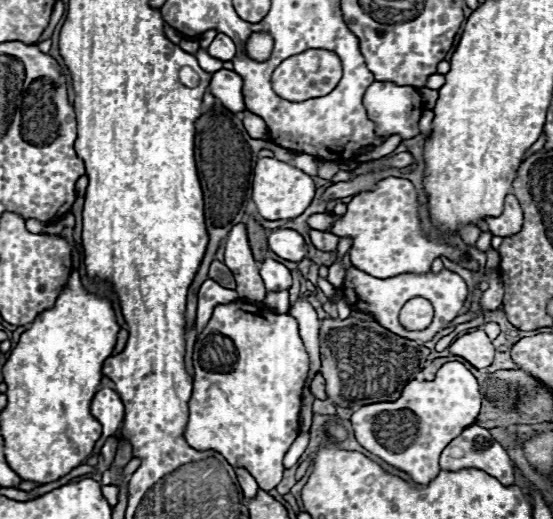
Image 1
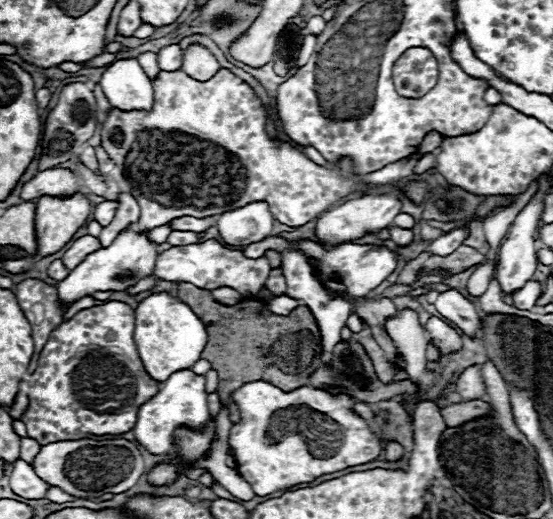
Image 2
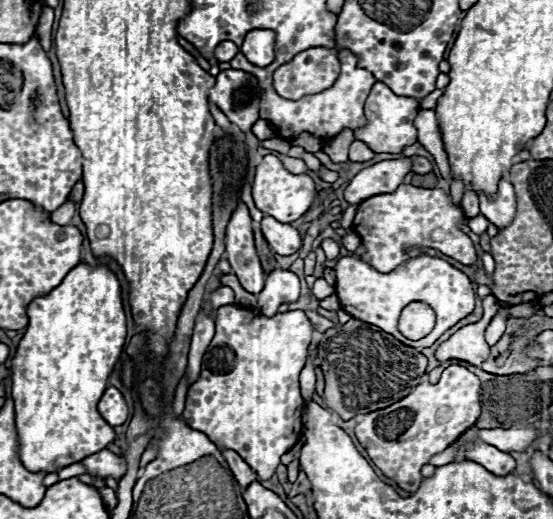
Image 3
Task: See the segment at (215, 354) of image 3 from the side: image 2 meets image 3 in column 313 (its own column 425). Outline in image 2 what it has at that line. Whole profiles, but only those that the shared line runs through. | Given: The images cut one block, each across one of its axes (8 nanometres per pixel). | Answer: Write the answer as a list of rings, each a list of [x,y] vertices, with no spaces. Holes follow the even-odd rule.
[[[430,316],[430,320],[426,322],[424,330],[428,332],[432,344],[442,352],[442,356],[448,356],[452,352],[458,352],[462,348],[460,334],[452,326],[448,326],[442,318]]]

